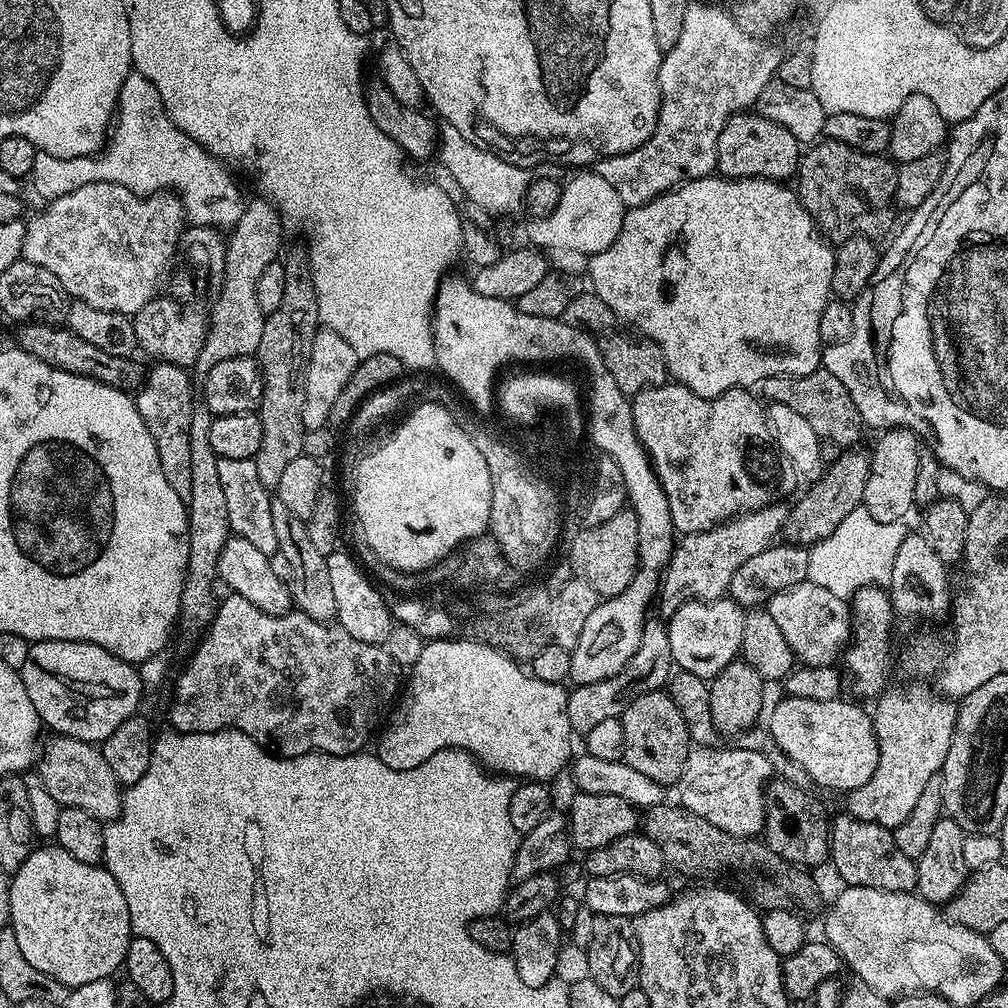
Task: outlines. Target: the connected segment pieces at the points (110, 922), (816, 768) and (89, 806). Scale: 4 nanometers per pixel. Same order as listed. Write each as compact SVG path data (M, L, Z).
M59 846L37 847L11 877L10 927L18 938L26 962L42 970L42 974L50 974L50 978L62 982L69 990L86 982L115 977L115 972L123 969L126 950L133 937L130 910L126 910L126 894L122 894L107 868L80 862Z
M785 695L783 699L777 702L776 709L772 712L772 721L767 721L766 727L783 752L794 758L794 762L798 762L798 766L802 766L806 774L810 774L813 785L821 784L832 792L847 794L870 782L874 770L878 770L878 742L874 734L872 717L867 711L864 713L858 705L851 704L847 698L818 702L814 698L794 698Z
M59 734L49 735L48 745L43 745L38 756L39 783L50 790L50 795L63 807L78 807L101 822L116 820L122 810L124 794L114 770L106 766L103 751L95 744Z

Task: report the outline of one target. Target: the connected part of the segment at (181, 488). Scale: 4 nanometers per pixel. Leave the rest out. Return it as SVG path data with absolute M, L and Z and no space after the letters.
M156 362L151 366L153 368L147 369L134 396L138 414L142 414L142 422L146 422L146 430L150 430L150 438L154 438L154 446L158 446L158 462L162 462L162 474L166 474L166 482L170 482L170 487L184 501L188 501L190 498L190 418L194 403L193 377L185 369L173 364Z

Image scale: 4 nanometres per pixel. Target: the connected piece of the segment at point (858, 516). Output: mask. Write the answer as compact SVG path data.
M863 506L850 510L850 514L842 518L833 534L828 535L822 542L811 545L807 581L845 598L855 596L860 588L887 585L894 558L898 558L898 548L902 546L906 535L904 527L903 523L874 522L874 518L870 518Z

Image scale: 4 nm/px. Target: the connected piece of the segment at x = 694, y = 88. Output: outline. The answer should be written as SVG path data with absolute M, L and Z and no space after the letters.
M689 3L678 43L663 53L660 62L660 113L654 134L646 138L642 146L626 154L606 156L594 165L594 171L618 190L627 209L642 206L689 180L700 180L716 172L718 134L722 134L722 126L726 126L728 119L736 113L751 109L775 77L782 52L772 44L767 39L749 36L738 28L732 14L726 14L712 4Z

